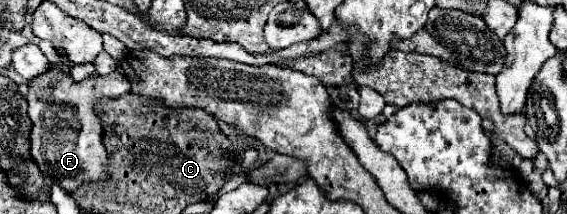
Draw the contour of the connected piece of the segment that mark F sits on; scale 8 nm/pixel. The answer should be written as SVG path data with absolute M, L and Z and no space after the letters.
M52 65L46 75L34 79L28 95L32 95L30 141L38 167L70 193L86 181L102 179L106 149L102 147L102 131L98 131L98 113L94 111L94 103L100 99L94 77L88 77L82 83L74 83L70 75L64 75L56 65Z

